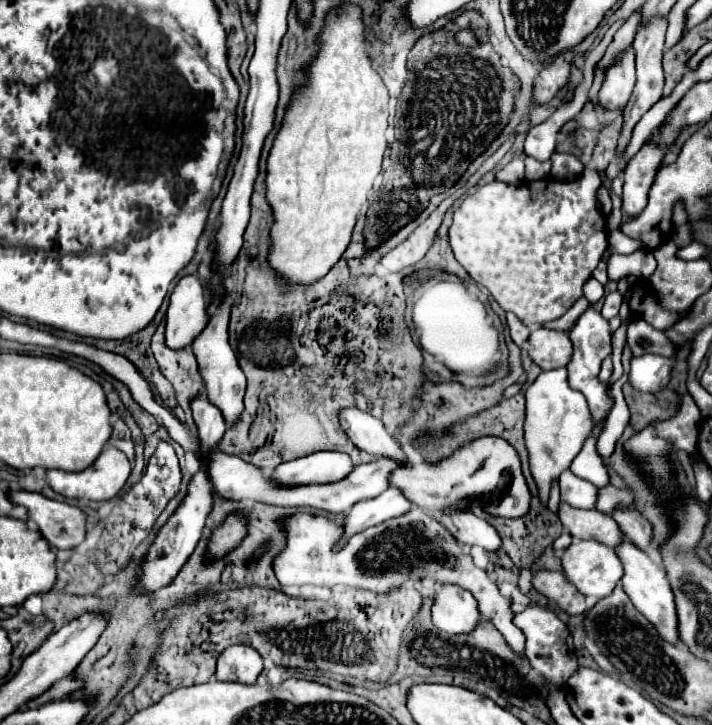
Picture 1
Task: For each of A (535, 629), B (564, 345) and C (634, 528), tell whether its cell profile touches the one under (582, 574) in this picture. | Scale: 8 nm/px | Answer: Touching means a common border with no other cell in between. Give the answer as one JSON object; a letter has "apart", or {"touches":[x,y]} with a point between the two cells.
{"A":"apart","B":"apart","C":"apart"}

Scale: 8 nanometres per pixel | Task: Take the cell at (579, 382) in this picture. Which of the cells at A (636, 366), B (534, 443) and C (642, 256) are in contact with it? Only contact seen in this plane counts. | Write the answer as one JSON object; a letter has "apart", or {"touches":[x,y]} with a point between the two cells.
{"A":"apart","B":{"touches":[582,393]},"C":"apart"}

